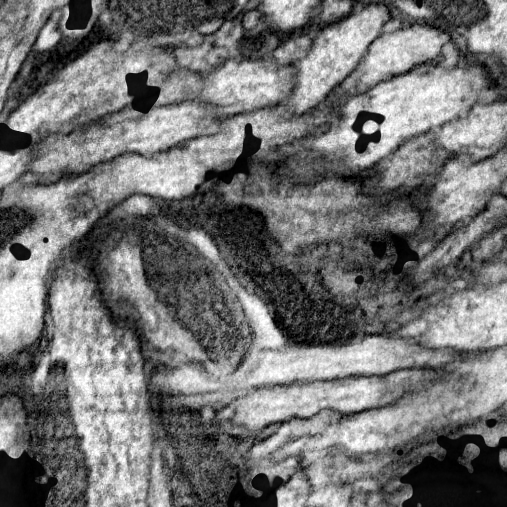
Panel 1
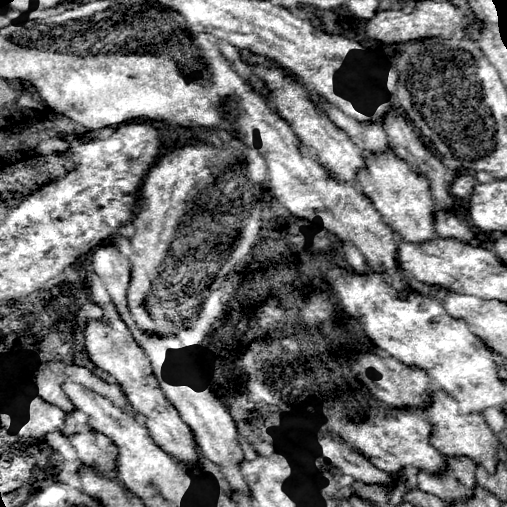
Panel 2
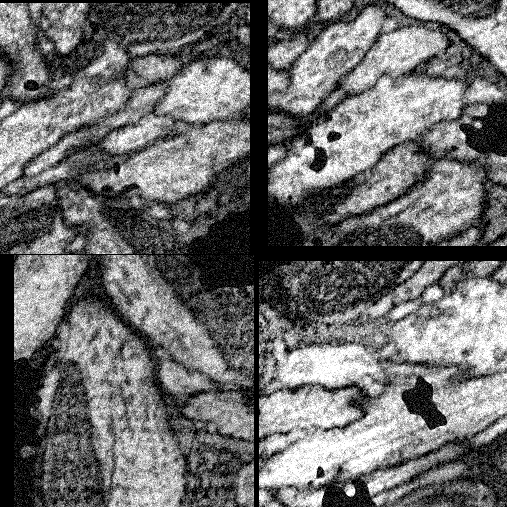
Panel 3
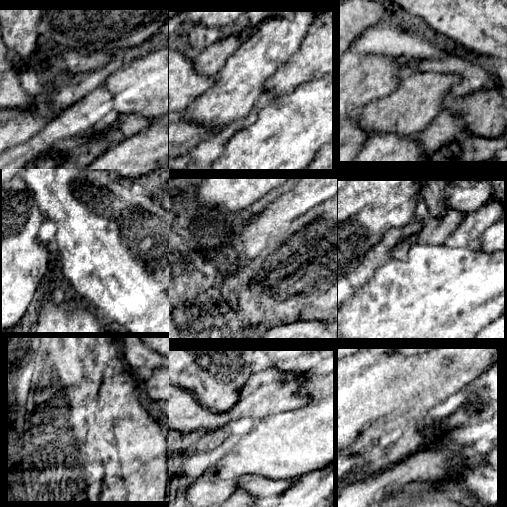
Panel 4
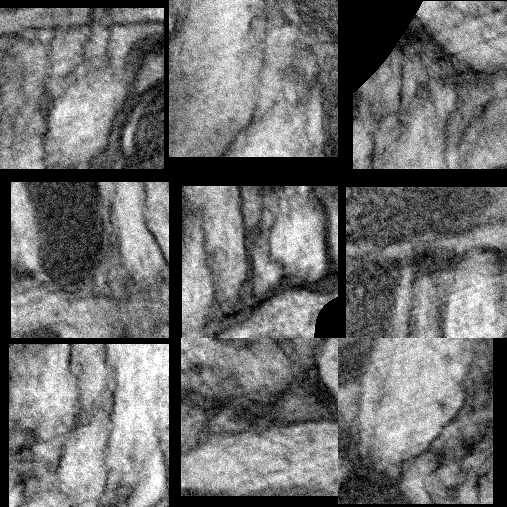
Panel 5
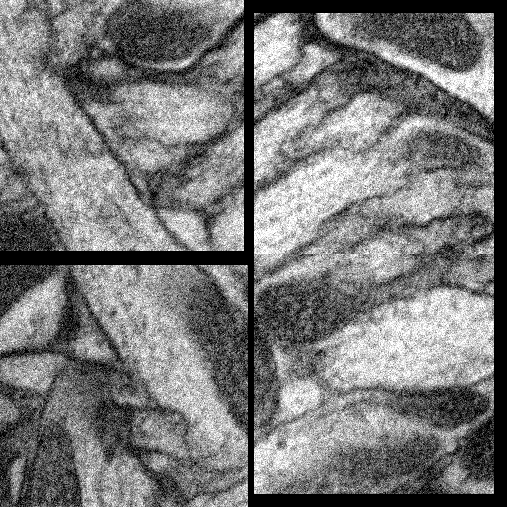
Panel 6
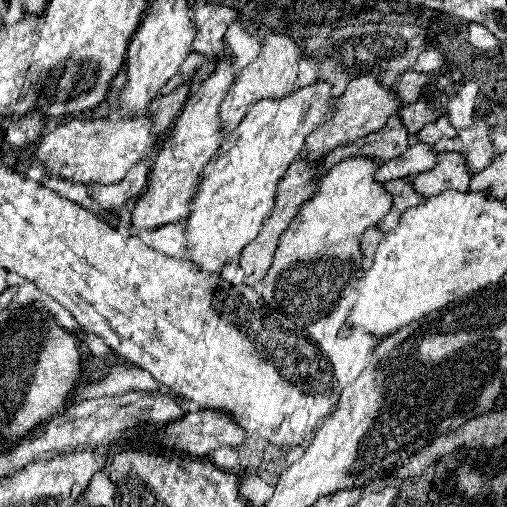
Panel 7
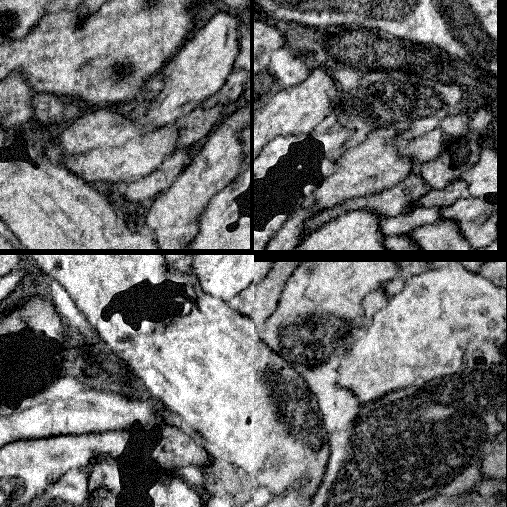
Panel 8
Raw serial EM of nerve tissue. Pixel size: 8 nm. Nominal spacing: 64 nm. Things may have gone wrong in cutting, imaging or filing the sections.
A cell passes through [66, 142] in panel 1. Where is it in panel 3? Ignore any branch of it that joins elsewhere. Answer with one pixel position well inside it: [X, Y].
[123, 142]

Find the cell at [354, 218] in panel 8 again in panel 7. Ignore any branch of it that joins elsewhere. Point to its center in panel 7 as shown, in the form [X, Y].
[348, 202]

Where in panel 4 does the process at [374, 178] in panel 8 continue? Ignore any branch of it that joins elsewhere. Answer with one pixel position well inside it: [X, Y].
[409, 110]

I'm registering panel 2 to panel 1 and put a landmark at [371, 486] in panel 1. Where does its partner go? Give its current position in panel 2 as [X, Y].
[99, 492]

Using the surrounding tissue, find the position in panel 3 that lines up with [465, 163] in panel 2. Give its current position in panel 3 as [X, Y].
[227, 17]

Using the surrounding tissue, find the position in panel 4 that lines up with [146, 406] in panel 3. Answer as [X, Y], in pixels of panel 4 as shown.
[124, 385]

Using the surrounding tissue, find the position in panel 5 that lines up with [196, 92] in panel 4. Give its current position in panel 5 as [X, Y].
[46, 164]

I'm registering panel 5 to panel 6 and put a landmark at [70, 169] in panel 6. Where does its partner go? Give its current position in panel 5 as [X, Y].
[108, 324]

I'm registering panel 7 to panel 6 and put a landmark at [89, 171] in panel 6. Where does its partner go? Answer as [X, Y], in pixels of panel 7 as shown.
[59, 229]

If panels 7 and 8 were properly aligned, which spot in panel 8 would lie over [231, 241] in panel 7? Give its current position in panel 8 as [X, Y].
[247, 265]

